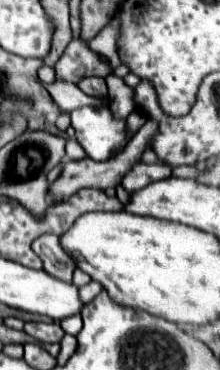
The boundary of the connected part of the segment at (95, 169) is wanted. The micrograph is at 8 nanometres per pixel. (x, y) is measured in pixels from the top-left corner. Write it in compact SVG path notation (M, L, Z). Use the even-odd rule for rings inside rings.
M146 121L146 123L142 125L142 129L132 137L132 141L128 143L128 147L126 147L120 155L116 155L114 159L108 159L108 161L94 161L94 159L84 157L84 159L78 159L78 161L66 161L66 163L62 165L62 173L58 175L56 183L52 183L52 185L48 187L48 201L50 201L50 203L62 203L64 199L70 199L72 195L76 195L80 189L102 189L102 191L104 191L104 189L108 189L108 187L116 187L116 185L122 181L122 177L130 171L132 163L134 163L134 161L140 161L142 151L144 151L146 147L150 147L152 135L154 135L154 123L152 123L152 121Z

